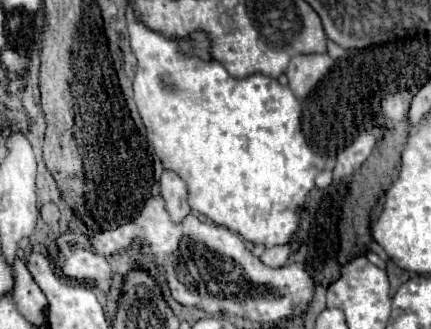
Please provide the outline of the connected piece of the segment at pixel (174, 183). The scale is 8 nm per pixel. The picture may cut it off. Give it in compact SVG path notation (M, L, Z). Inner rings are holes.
M164 170L160 186L162 186L162 198L166 202L166 210L172 222L180 224L190 214L190 206L186 202L186 186L182 178L170 170Z

